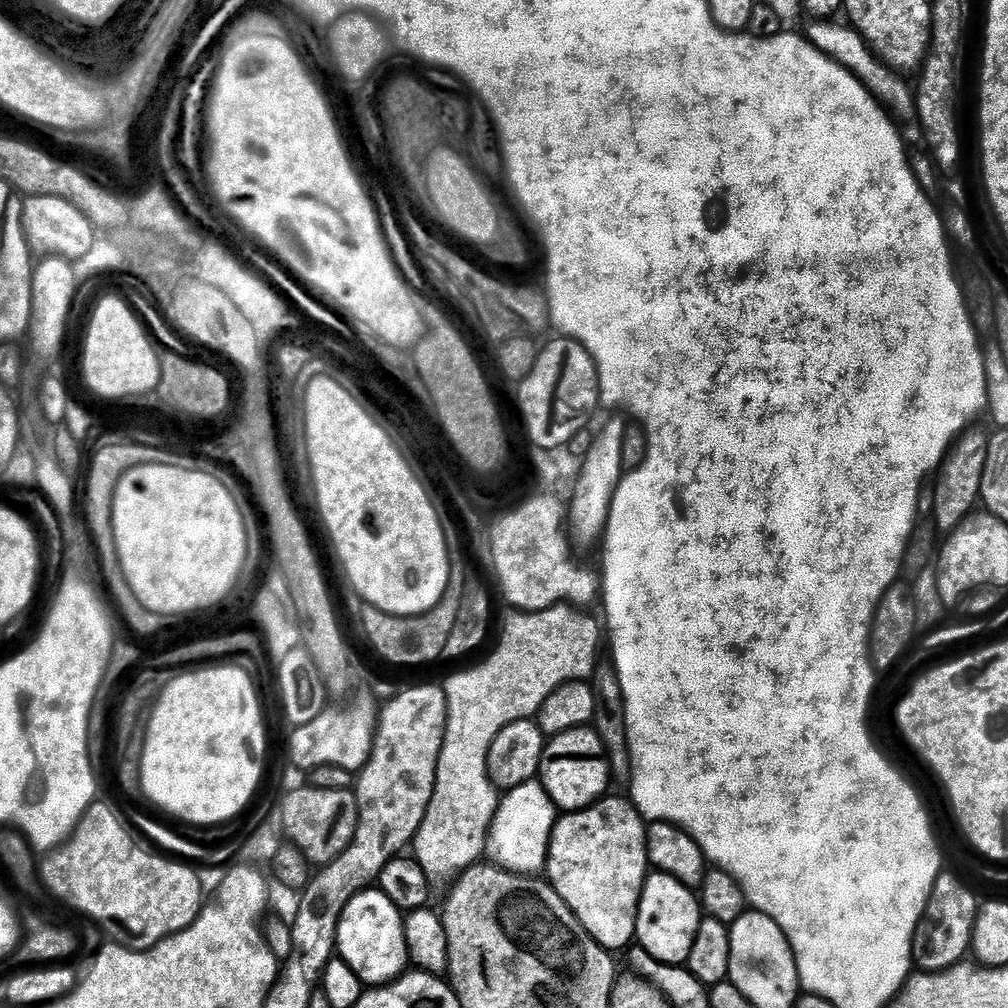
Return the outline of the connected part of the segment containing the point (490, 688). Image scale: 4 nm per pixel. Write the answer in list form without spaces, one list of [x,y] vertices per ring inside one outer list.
[[[564,602],[540,612],[513,611],[513,616],[505,618],[500,641],[489,654],[488,660],[482,661],[477,668],[456,672],[448,681],[443,681],[442,687],[448,703],[448,725],[442,754],[438,754],[434,794],[414,841],[414,859],[433,885],[447,885],[455,881],[461,872],[481,863],[485,855],[488,830],[496,817],[496,807],[501,802],[496,785],[488,777],[488,755],[494,738],[498,738],[498,734],[502,734],[502,730],[514,722],[533,719],[539,713],[542,702],[546,702],[546,698],[550,698],[558,686],[569,684],[572,680],[587,681],[595,670],[601,655],[602,624],[599,619],[596,621],[584,612],[587,611]]]

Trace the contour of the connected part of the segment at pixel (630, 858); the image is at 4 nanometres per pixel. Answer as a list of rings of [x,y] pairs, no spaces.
[[[605,795],[589,808],[578,812],[569,812],[557,819],[550,846],[548,848],[548,863],[546,879],[552,889],[570,906],[570,910],[582,922],[588,931],[588,936],[594,938],[609,952],[619,953],[619,948],[630,945],[636,938],[636,923],[638,922],[638,906],[642,898],[644,883],[650,871],[648,863],[648,829],[640,811],[632,805],[631,799],[620,796]]]

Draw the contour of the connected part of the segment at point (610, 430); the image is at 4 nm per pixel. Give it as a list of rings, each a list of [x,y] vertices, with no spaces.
[[[612,420],[603,429],[597,431],[594,438],[594,446],[590,446],[590,454],[586,454],[584,460],[579,461],[579,476],[570,492],[572,497],[572,528],[570,524],[570,536],[573,541],[580,544],[588,544],[592,539],[603,537],[604,528],[608,524],[608,515],[616,488],[620,485],[620,477],[625,471],[624,465],[624,424],[620,420]]]

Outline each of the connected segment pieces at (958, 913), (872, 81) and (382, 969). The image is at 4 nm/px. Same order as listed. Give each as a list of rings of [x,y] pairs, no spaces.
[[[945,870],[934,882],[932,896],[916,928],[916,937],[912,939],[912,963],[921,972],[944,972],[969,955],[978,899],[959,879],[962,880],[959,875]]]
[[[812,22],[809,23],[807,39],[811,40],[812,45],[820,52],[825,52],[831,60],[837,60],[841,66],[857,76],[864,84],[864,89],[893,117],[908,120],[916,116],[916,98],[913,85],[907,84],[905,77],[900,75],[895,69],[889,68],[875,52],[872,47],[865,42],[864,37],[855,28],[847,23],[836,24],[837,22]]]
[[[376,886],[350,898],[346,910],[342,910],[336,947],[339,959],[347,962],[365,986],[387,986],[400,979],[410,964],[401,909]]]

